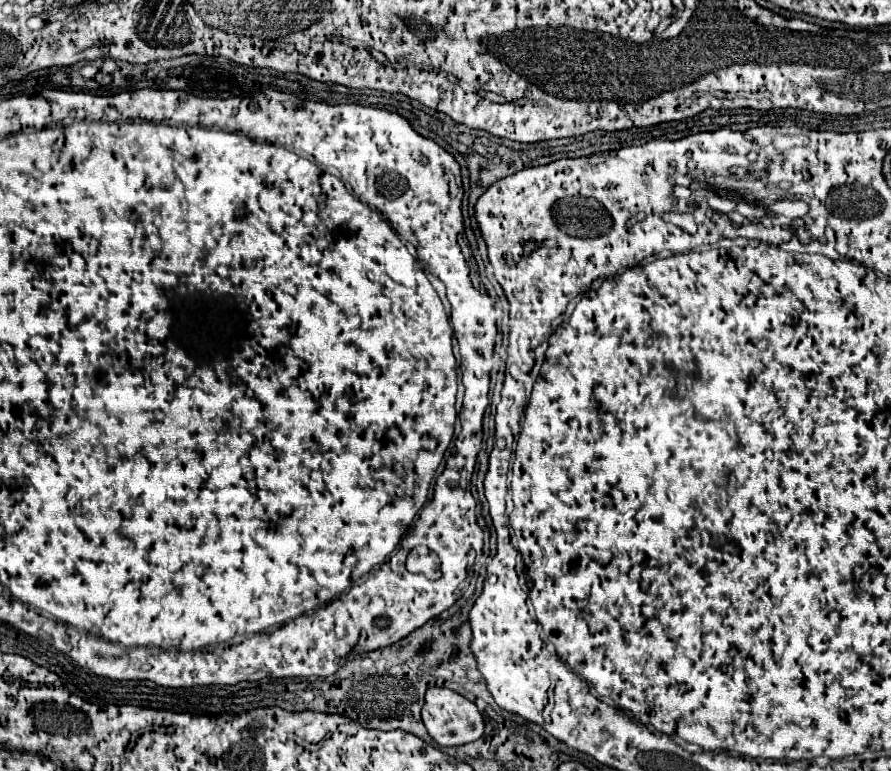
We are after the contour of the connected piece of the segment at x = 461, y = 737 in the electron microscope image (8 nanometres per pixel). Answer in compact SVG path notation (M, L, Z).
M430 687L426 691L426 701L422 707L422 723L428 731L428 735L440 745L440 747L456 747L464 743L472 743L482 737L484 733L484 719L478 711L478 707L468 701L466 697L458 695L452 689L446 687Z

